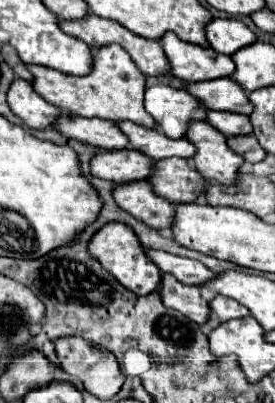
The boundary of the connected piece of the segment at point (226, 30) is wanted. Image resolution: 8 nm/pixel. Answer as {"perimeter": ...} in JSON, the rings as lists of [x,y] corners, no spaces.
{"perimeter":[[[213,19],[207,25],[207,41],[215,51],[233,55],[235,51],[255,43],[257,37],[247,25],[237,19]]]}

